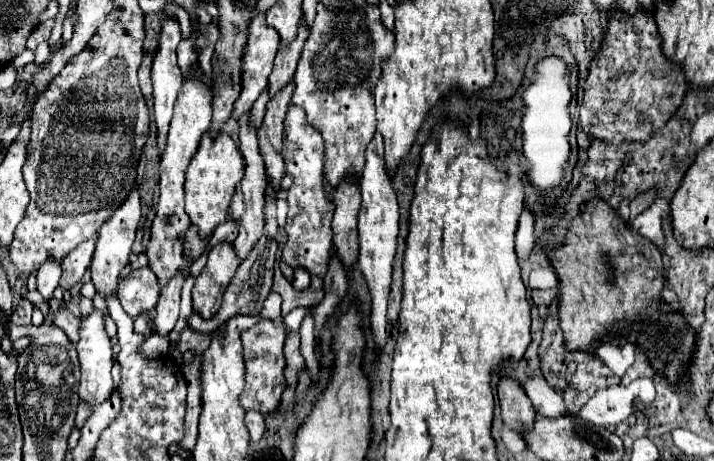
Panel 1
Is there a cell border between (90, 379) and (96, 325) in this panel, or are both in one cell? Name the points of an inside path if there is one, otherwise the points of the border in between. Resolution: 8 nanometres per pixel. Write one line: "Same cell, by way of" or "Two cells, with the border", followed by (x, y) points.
Same cell, by way of (96, 352)

